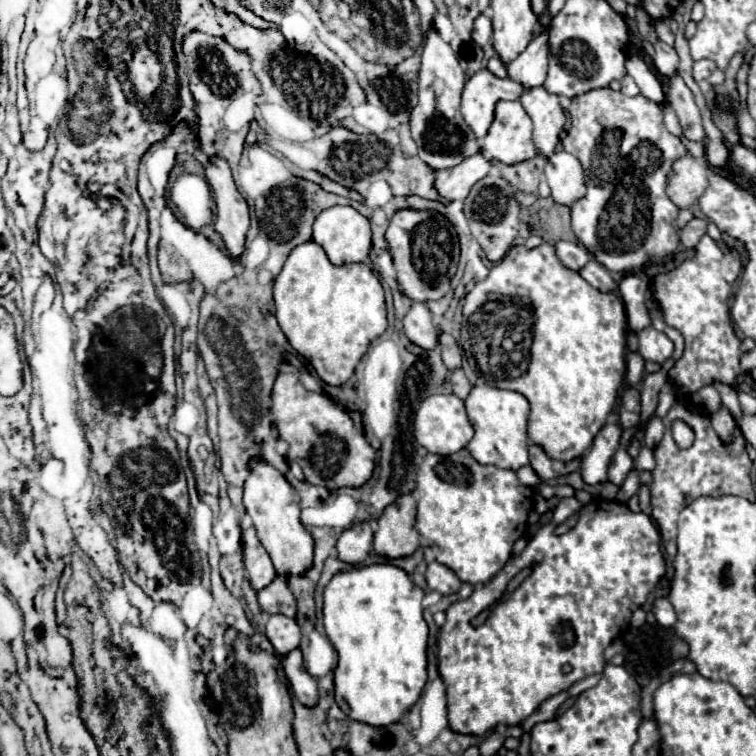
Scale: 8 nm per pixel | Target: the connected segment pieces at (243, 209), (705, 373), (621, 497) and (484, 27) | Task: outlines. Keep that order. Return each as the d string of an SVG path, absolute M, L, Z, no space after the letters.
M211 156L209 166L205 170L205 178L209 186L215 192L215 206L217 206L217 216L215 216L215 230L223 236L223 242L229 250L229 256L239 256L245 246L245 232L249 230L249 206L245 198L239 194L239 190L233 184L233 176L229 170L229 164L221 156Z
M707 234L699 240L695 250L697 254L693 258L685 260L671 272L655 276L653 280L653 296L659 302L665 322L677 328L685 338L685 352L669 370L667 384L671 388L687 388L691 392L697 392L713 382L733 386L733 380L737 380L741 374L739 362L745 356L741 350L741 340L733 330L727 304L743 266L739 254L731 252L725 256Z
M631 468L631 472L627 474L627 478L625 478L625 482L623 482L616 496L616 501L627 504L627 500L629 500L633 494L637 494L637 490L639 490L639 470Z
M483 14L475 20L473 40L475 40L479 46L483 46L483 44L487 44L487 42L491 40L491 20L489 20L487 16L483 16Z

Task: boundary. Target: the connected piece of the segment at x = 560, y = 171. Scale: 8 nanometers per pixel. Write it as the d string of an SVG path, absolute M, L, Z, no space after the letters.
M563 150L553 152L545 166L547 184L551 188L551 196L557 204L571 206L587 194L585 174L579 160Z

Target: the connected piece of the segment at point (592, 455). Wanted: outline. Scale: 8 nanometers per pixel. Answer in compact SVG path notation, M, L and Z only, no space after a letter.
M611 422L603 424L603 428L597 432L591 452L583 456L583 464L581 464L581 476L587 484L595 486L607 482L607 466L611 456L621 444L621 432L623 428Z

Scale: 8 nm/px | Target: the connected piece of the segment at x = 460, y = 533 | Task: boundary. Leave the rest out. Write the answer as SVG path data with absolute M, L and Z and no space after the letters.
M465 448L451 456L427 454L417 471L416 485L419 502L417 502L415 529L435 552L435 560L449 566L463 582L469 584L489 582L509 560L513 542L525 536L527 516L533 506L531 488L523 486L519 480L515 486L513 470L501 470L497 466L481 466L477 460L473 460L473 456Z

